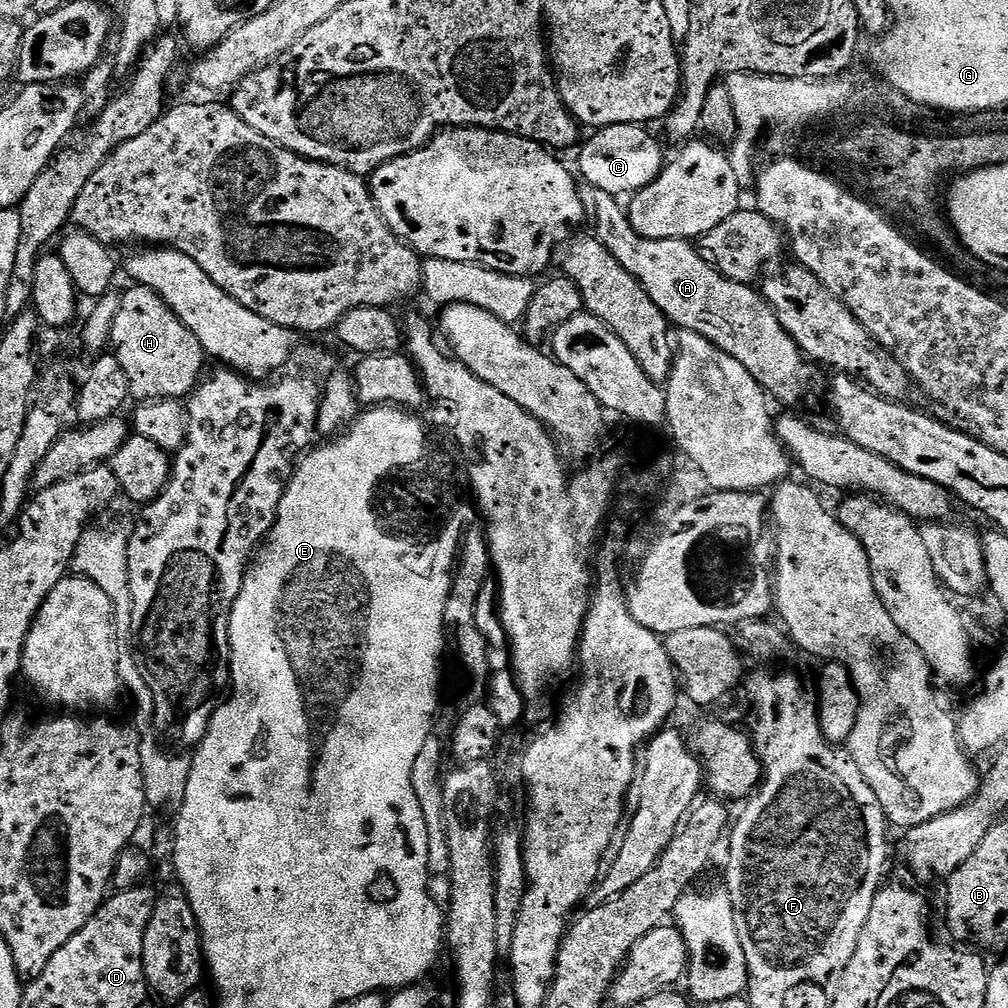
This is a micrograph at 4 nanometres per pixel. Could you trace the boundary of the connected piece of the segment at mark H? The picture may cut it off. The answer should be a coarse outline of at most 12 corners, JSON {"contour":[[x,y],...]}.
{"contour":[[153,289],[111,337],[137,401],[187,398],[204,347]]}

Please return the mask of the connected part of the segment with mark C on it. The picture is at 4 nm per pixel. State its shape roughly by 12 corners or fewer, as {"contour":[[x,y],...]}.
{"contour":[[638,124],[595,129],[579,179],[617,198],[650,186],[663,146]]}

